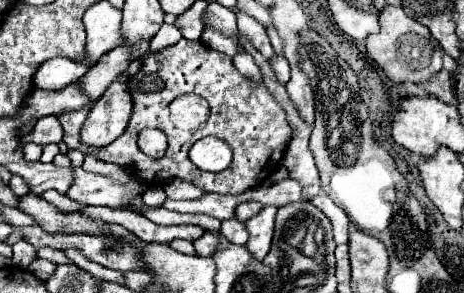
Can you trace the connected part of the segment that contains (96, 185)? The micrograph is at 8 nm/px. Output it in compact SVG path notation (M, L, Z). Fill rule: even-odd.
M73 168L73 186L69 188L67 196L71 200L109 208L125 208L135 196L147 190L147 186L137 178L131 178L129 184L115 184L111 178L85 172L83 168Z

